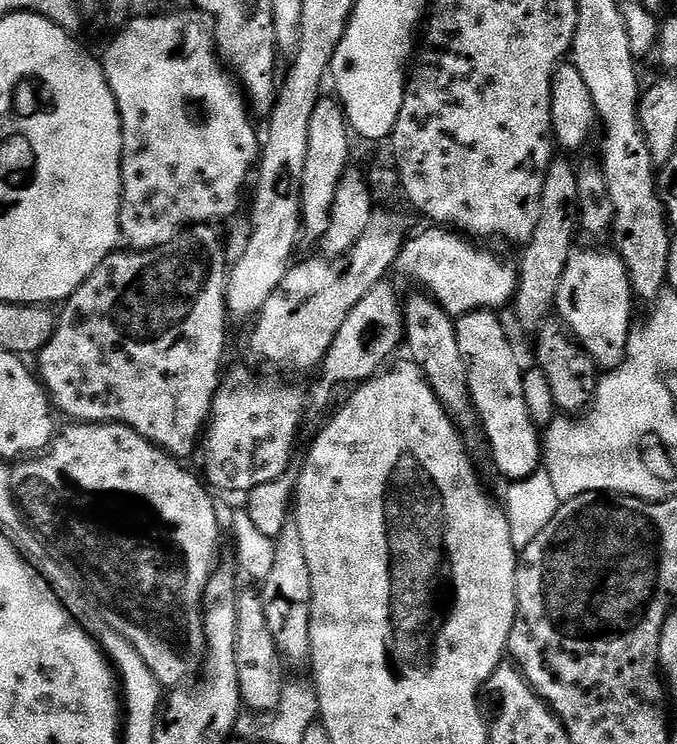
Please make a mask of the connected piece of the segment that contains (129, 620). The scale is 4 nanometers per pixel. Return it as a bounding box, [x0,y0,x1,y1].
[12,422,220,690]

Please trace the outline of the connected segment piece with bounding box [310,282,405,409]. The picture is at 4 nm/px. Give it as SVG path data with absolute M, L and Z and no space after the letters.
M388 282L378 283L374 290L370 290L370 294L366 294L366 298L362 298L362 302L358 302L358 306L354 306L354 310L350 310L350 314L346 314L342 328L338 330L328 348L328 355L319 365L320 377L317 378L312 392L310 388L311 407L313 404L316 408L331 409L337 403L336 395L347 384L359 386L372 379L393 359L391 356L399 348L401 351L404 343L404 314L401 301L396 301L396 292Z

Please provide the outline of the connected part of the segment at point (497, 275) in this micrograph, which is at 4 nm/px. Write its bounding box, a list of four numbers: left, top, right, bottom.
[394,226,518,318]

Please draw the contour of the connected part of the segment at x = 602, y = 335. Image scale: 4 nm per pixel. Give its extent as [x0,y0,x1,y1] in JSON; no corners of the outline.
[554,247,634,370]

